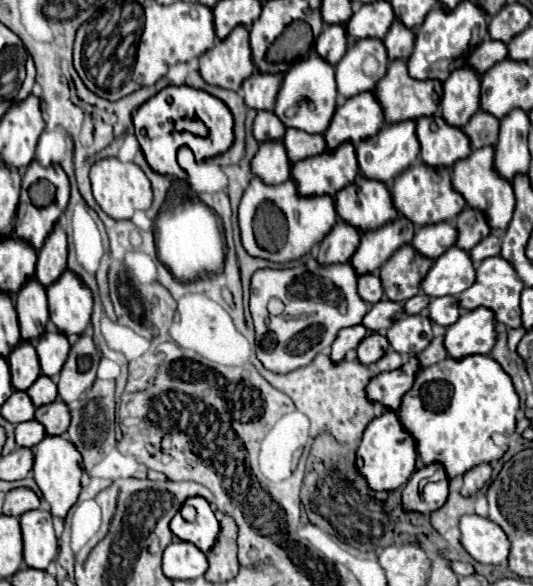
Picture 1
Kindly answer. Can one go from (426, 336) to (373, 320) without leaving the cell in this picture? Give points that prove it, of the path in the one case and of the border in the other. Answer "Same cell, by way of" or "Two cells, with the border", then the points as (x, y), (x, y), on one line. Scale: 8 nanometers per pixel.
Two cells, with the border (385, 335), (385, 333), (388, 331), (388, 328), (391, 328), (392, 324), (395, 324), (395, 321), (401, 320), (402, 318), (405, 318), (407, 315)

